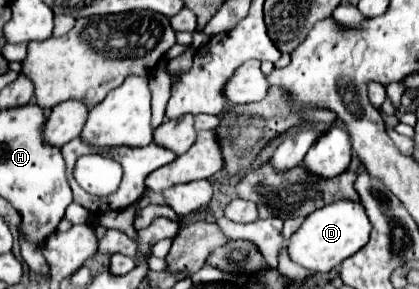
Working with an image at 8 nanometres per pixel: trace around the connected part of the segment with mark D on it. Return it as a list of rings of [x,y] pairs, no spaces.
[[[336,200],[324,208],[314,210],[288,242],[288,254],[300,266],[312,272],[328,272],[342,264],[348,256],[356,254],[370,240],[372,224],[358,200]]]

